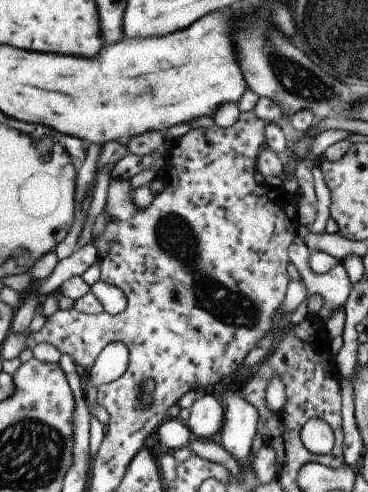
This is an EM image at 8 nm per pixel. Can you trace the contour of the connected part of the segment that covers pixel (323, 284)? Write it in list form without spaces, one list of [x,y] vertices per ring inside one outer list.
[[[298,237],[292,239],[292,243],[288,247],[288,259],[296,267],[296,271],[300,273],[300,277],[306,285],[306,299],[312,295],[322,295],[324,305],[318,311],[316,321],[318,319],[326,321],[332,315],[332,311],[336,311],[338,307],[344,307],[344,303],[352,291],[352,281],[348,279],[342,263],[336,263],[324,275],[312,273],[308,267],[308,257],[310,257],[310,249],[304,245],[304,241]]]

